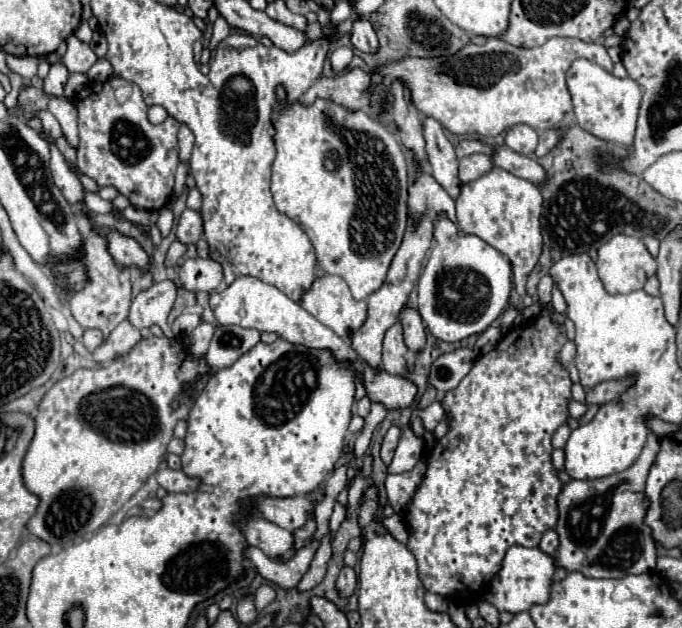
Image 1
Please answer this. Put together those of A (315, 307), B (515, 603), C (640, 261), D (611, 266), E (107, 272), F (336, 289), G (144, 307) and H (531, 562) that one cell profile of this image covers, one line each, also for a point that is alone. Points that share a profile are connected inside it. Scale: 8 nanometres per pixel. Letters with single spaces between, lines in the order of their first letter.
A F
B H
C D
E
G

